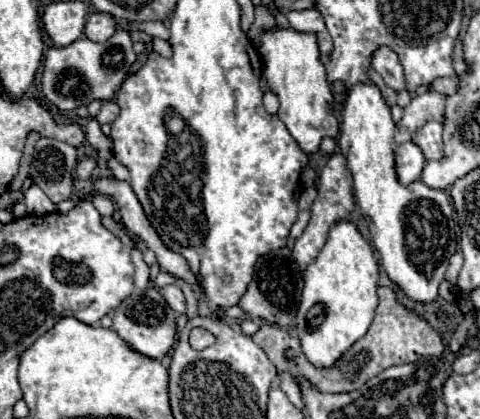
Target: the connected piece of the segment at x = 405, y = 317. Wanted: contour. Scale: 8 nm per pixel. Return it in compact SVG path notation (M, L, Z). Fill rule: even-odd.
M378 288L378 298L380 300L378 300L376 316L374 316L370 330L358 342L354 342L338 358L338 362L334 366L330 366L330 370L322 370L322 368L306 362L306 356L300 352L298 336L278 328L278 326L268 326L268 324L260 326L260 330L252 336L252 340L266 352L270 362L276 366L278 374L284 374L284 372L290 374L296 384L298 384L298 374L302 374L302 378L306 378L318 392L324 392L324 394L354 392L366 380L378 376L382 370L386 370L390 366L416 362L422 356L442 356L442 352L444 352L442 338L426 320L418 318L408 308L404 308L396 300L396 296L390 288ZM286 350L290 350L294 354L294 358L286 358Z

